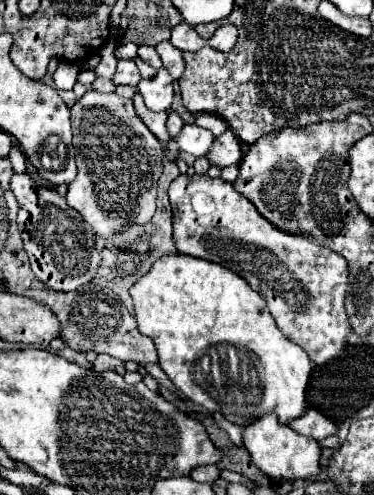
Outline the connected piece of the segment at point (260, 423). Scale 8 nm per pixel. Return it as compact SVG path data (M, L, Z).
M261 415L253 423L249 423L243 429L243 443L251 453L253 463L271 477L285 477L285 479L307 479L311 475L317 475L321 471L319 467L319 455L321 449L315 439L305 439L303 435L297 435L289 425L279 423L277 415Z

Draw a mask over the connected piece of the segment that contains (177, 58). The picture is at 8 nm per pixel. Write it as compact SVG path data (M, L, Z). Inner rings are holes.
M161 41L157 47L157 53L163 59L163 67L171 73L173 79L179 79L183 69L185 69L185 61L183 61L183 53L171 45L171 41Z

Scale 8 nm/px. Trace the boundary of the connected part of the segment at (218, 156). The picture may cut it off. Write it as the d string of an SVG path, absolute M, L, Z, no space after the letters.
M227 129L219 137L215 137L213 151L209 151L209 155L207 155L209 163L217 165L217 167L227 167L227 165L239 163L241 157L243 157L241 143L239 143L239 139L235 137L235 133L231 129Z

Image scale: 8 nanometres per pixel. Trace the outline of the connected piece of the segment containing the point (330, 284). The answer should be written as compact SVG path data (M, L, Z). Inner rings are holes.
M179 175L169 185L169 201L173 207L173 241L179 253L219 263L241 275L251 285L251 289L263 295L283 335L303 347L315 365L327 363L343 353L343 349L347 347L347 335L351 333L351 325L343 307L349 273L347 263L341 255L307 241L307 237L295 237L273 227L269 221L257 215L257 209L251 201L247 201L233 189L231 183L225 183L219 177L213 179L209 175Z

